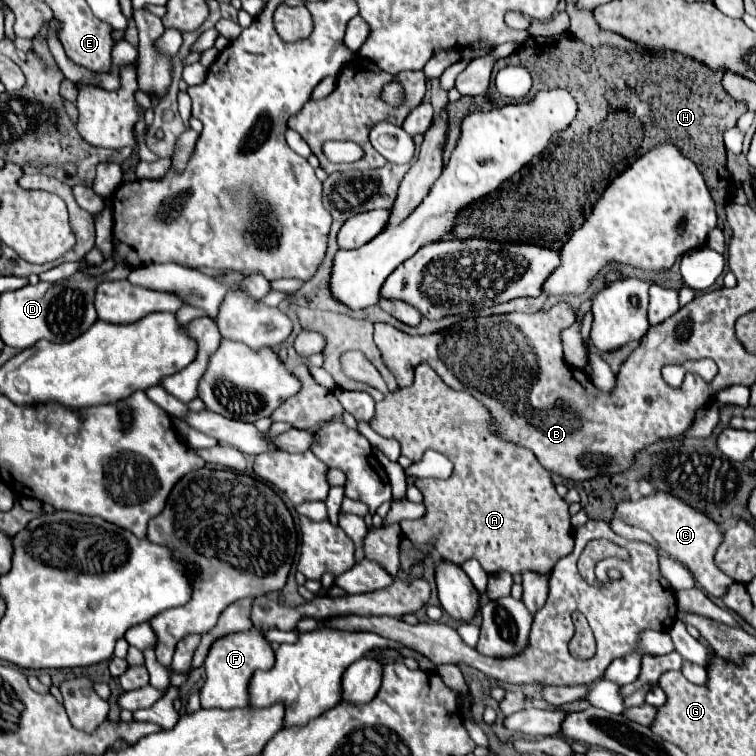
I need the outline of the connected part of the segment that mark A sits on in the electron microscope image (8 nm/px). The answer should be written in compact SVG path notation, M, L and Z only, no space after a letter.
M427 364L415 368L413 386L397 390L395 394L389 394L385 400L379 390L371 386L367 386L365 390L375 398L375 402L379 402L375 408L375 416L369 422L371 428L383 438L395 438L401 444L403 456L411 458L413 462L419 462L425 450L433 448L437 452L443 452L455 464L455 470L447 480L435 480L435 478L415 480L415 486L423 494L423 504L427 512L417 520L401 522L405 538L421 546L425 552L429 552L427 544L433 540L437 552L455 564L463 564L465 560L475 558L487 574L499 570L507 570L511 574L525 570L547 574L551 572L551 568L557 564L559 558L572 552L574 538L569 505L555 492L551 474L539 464L533 452L521 448L519 444L503 440L493 432L493 418L477 398L473 398L469 392L457 392L449 388Z

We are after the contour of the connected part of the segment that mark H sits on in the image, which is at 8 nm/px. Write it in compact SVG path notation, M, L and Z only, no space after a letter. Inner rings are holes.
M563 34L557 38L529 38L525 44L537 44L537 58L523 58L523 54L515 54L511 58L521 58L521 64L529 70L533 76L533 88L527 96L533 98L537 90L549 90L549 88L565 88L569 90L577 104L579 112L569 130L563 132L563 136L551 144L543 156L525 166L511 182L503 184L497 194L493 192L489 198L473 204L469 210L463 212L463 216L457 220L455 232L447 234L445 240L451 238L489 238L499 242L517 242L517 244L539 244L549 248L561 248L569 236L581 228L585 218L591 214L591 208L595 200L601 198L605 186L619 176L633 160L637 160L641 154L653 148L653 144L659 142L671 142L679 146L679 150L697 164L701 170L705 182L709 184L711 196L715 204L725 206L731 198L731 178L725 168L725 144L723 144L723 132L739 120L743 112L747 112L745 102L737 102L731 98L723 84L723 72L713 72L711 68L705 68L705 64L693 60L691 56L681 56L679 52L649 52L645 56L637 52L617 52L617 48L589 48L587 44L581 44L571 34ZM585 60L591 64L589 72L583 72L577 68L577 62Z

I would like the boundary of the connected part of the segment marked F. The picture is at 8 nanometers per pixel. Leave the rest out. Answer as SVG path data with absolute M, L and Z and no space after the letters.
M247 630L239 634L229 634L217 644L211 646L209 656L205 660L205 672L207 680L203 688L199 690L201 698L201 708L221 708L221 710L231 710L231 708L245 708L249 706L249 680L255 670L269 670L275 662L275 654L269 646L269 642L261 636L261 630Z

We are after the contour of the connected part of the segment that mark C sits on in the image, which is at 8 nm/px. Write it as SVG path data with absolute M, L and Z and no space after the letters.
M655 492L649 496L643 496L639 500L623 500L617 504L615 514L629 526L647 530L657 542L661 552L665 552L669 558L681 562L689 568L695 582L711 596L725 596L727 588L733 584L729 576L725 576L715 566L715 552L723 540L723 530L715 524L715 520L709 520L709 516L697 512L689 502L677 500L671 492Z

